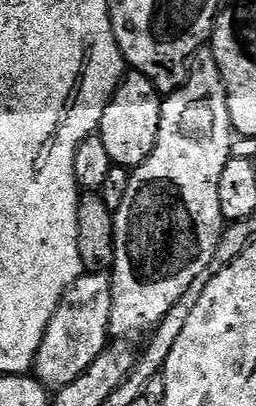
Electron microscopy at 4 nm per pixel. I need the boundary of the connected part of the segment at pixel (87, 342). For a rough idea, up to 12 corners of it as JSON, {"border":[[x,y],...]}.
{"border":[[84,272],[35,357],[48,388],[73,384],[109,344],[111,274]]}

